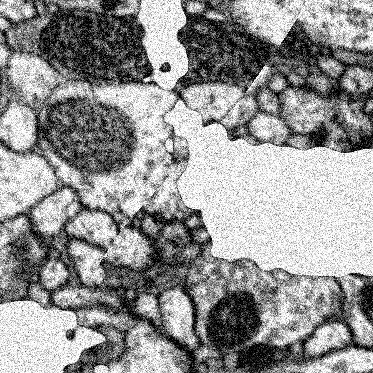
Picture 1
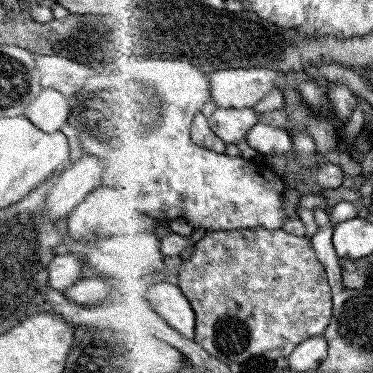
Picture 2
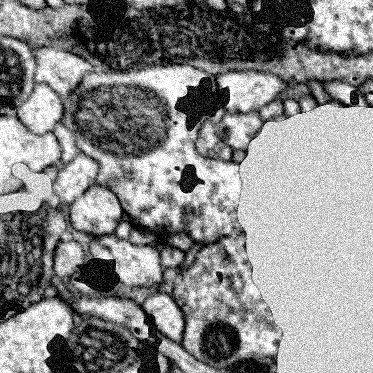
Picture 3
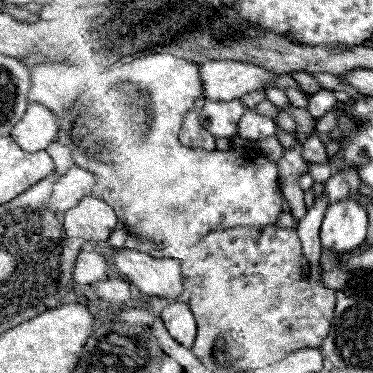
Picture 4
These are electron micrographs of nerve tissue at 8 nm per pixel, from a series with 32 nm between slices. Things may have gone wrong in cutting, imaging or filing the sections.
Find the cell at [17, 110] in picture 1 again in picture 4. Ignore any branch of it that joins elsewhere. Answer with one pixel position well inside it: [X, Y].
[40, 130]

